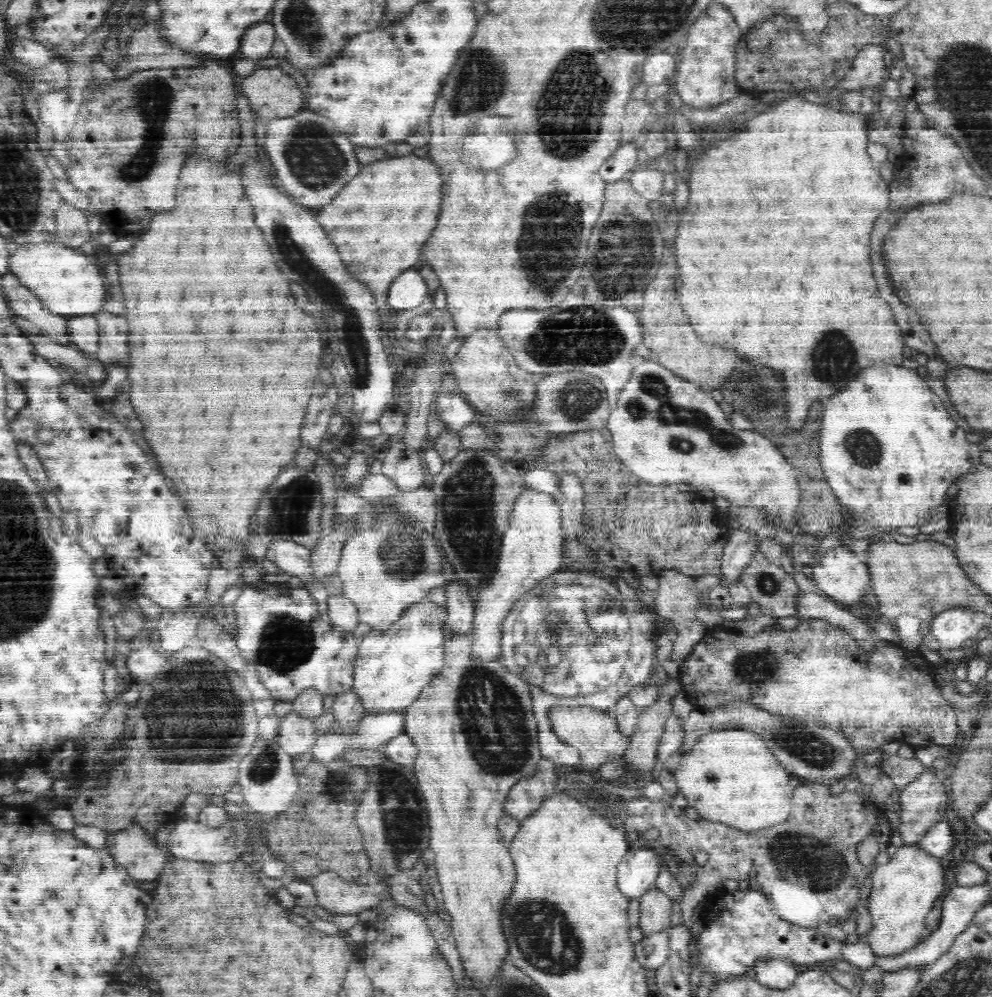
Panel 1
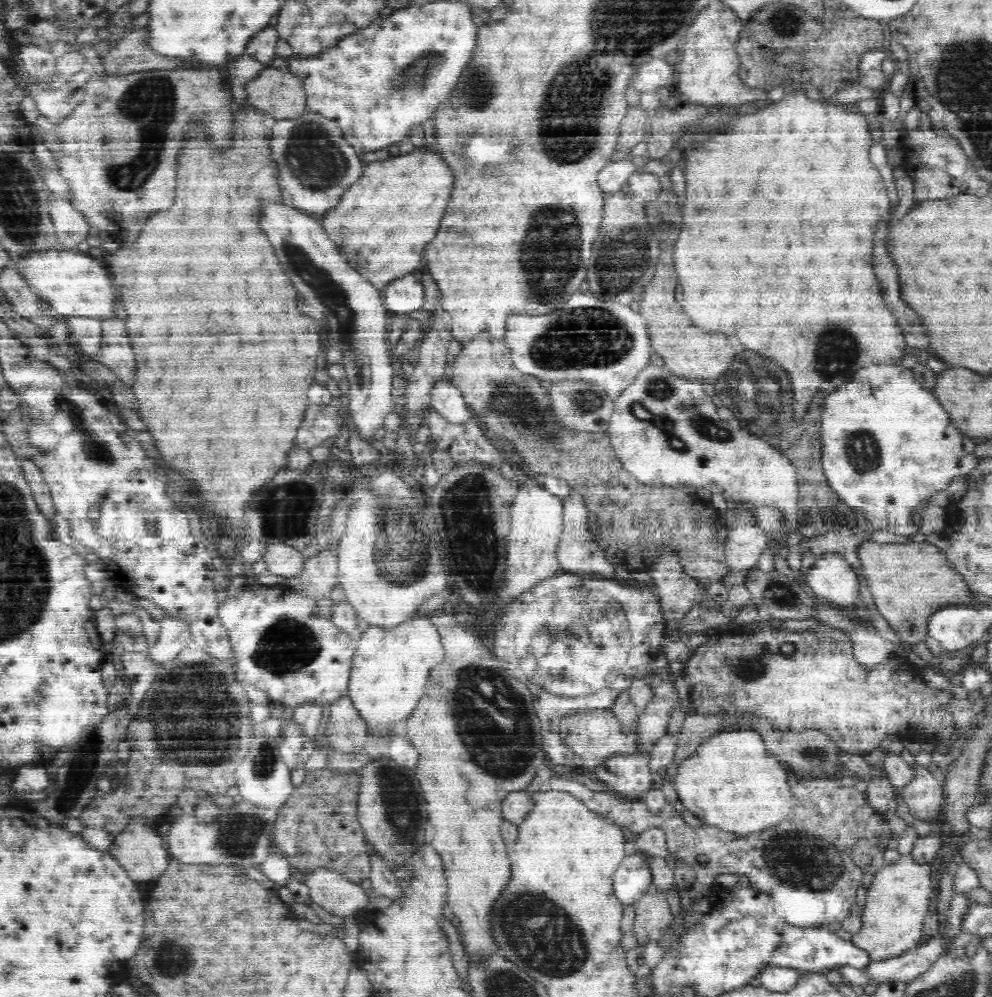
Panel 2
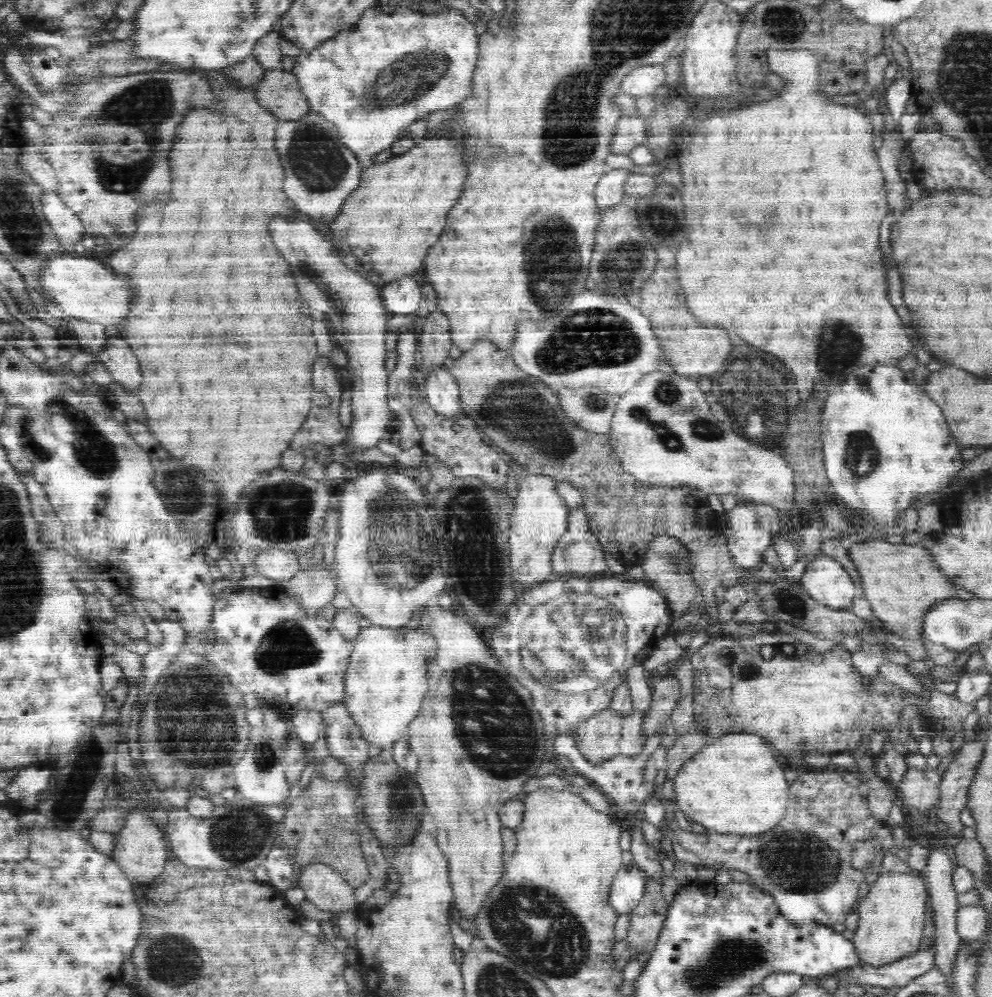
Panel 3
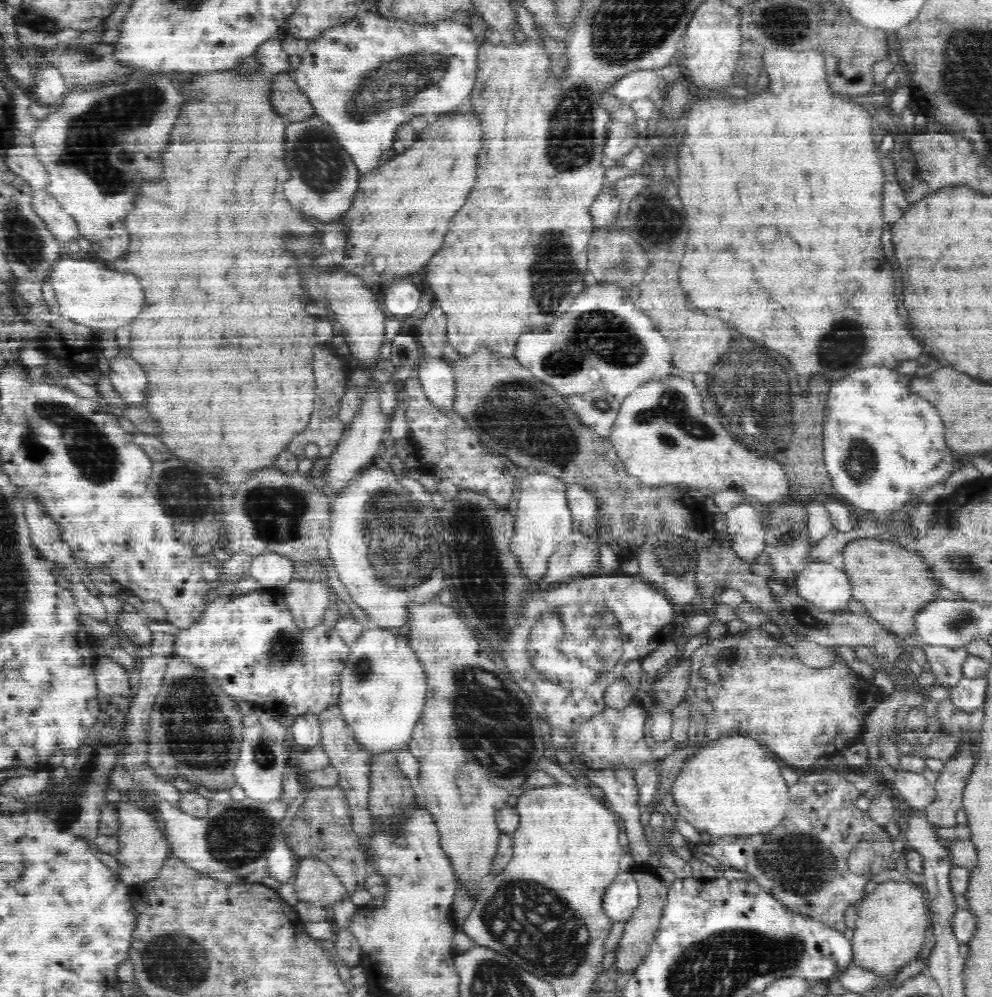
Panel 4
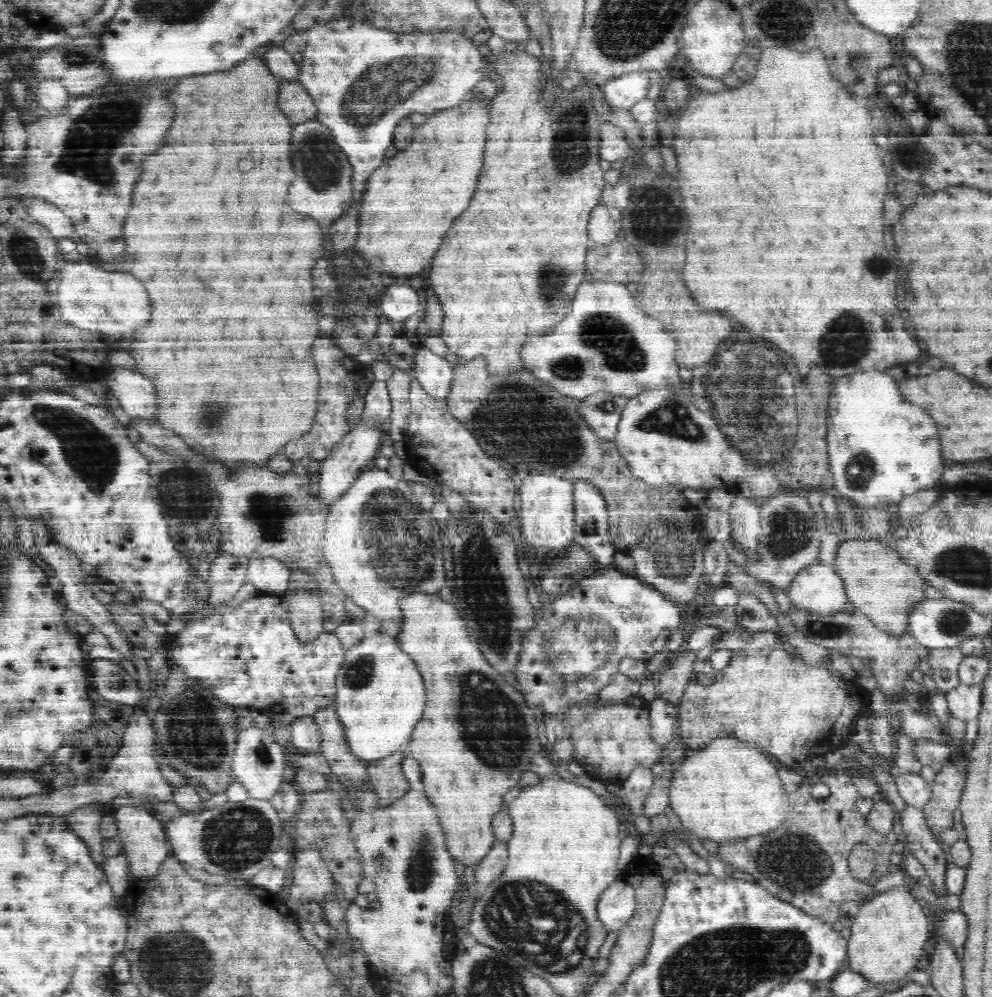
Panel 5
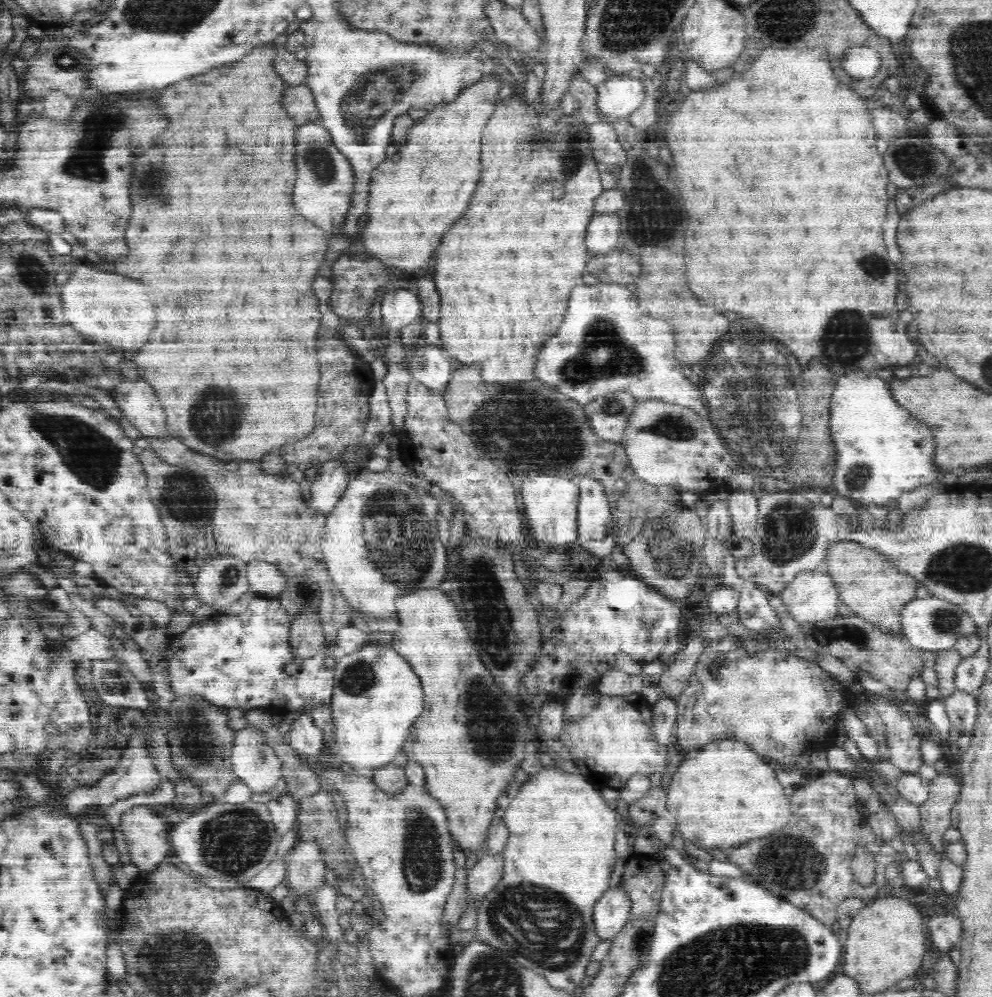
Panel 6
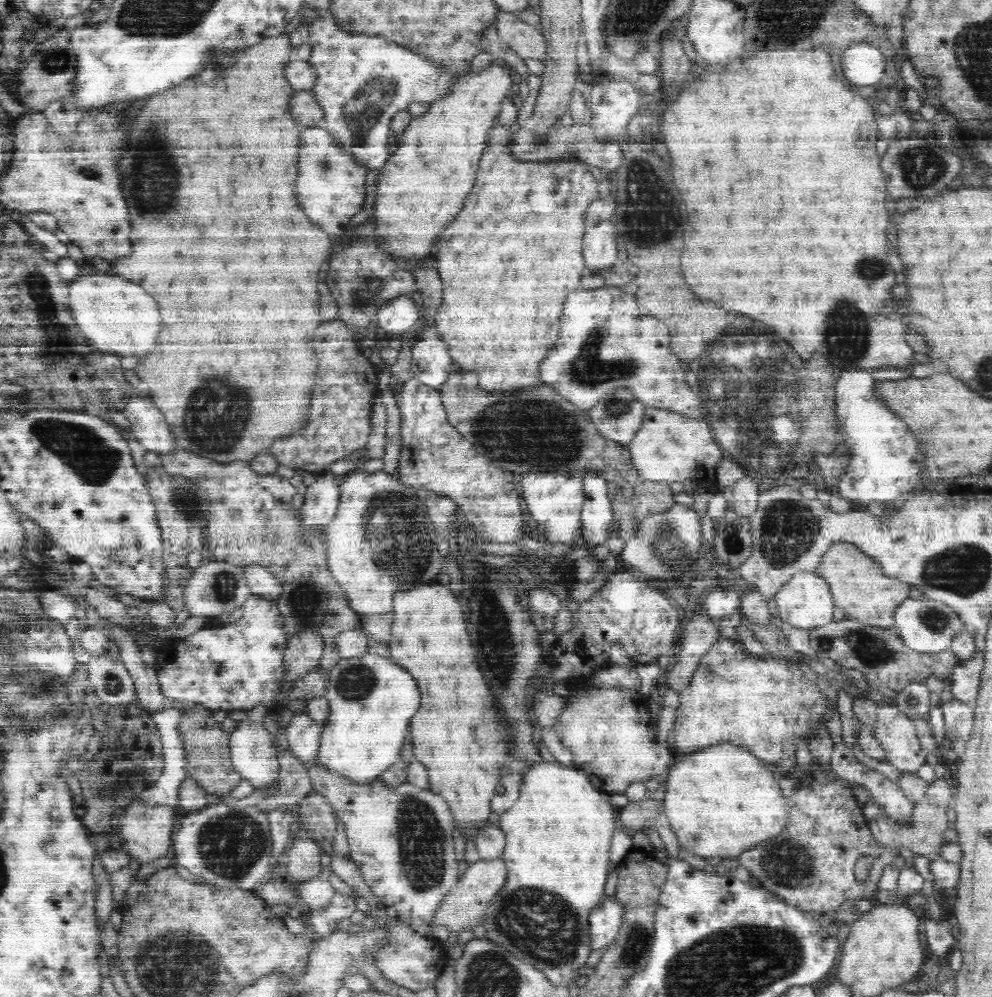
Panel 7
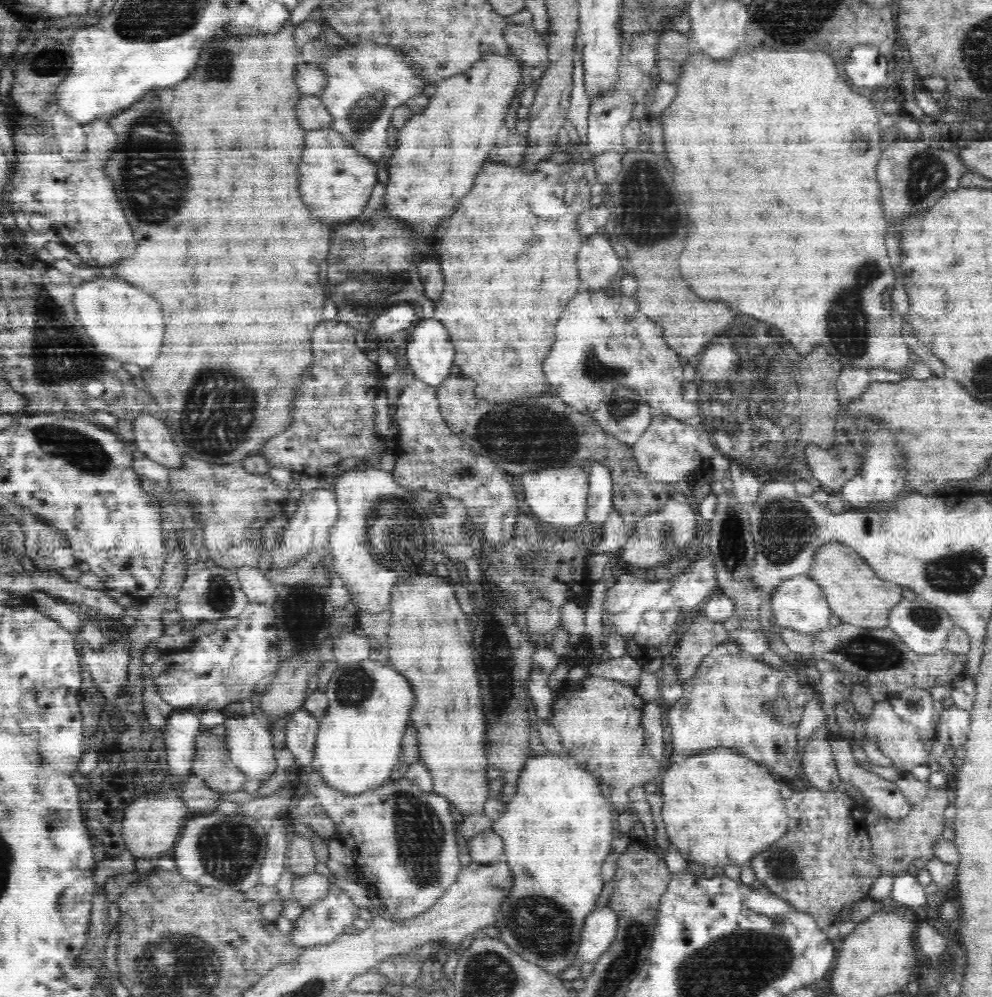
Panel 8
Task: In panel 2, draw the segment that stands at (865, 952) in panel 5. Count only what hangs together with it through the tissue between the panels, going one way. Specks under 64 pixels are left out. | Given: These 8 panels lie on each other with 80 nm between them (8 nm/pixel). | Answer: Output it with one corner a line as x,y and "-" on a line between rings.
912,852
900,853
900,858
884,865
875,874
867,889
862,915
862,928
851,940
872,957
872,961
901,956
916,949
923,937
924,920
937,898
939,883
936,879
937,861
916,860

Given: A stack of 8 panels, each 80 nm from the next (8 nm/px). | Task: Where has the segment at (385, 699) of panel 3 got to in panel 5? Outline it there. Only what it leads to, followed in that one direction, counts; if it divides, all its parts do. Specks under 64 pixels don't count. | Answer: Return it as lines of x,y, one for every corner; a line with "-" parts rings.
377,631
366,634
358,644
347,649
345,661
337,674
336,688
336,712
346,727
347,741
356,756
372,761
394,751
405,750
422,718
422,710
425,709
426,685
416,662
403,651
397,637

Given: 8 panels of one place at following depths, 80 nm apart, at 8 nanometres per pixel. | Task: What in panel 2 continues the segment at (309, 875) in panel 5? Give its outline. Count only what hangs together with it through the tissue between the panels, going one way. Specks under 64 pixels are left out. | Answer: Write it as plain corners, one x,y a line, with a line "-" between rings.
328,869
314,871
303,879
310,887
313,902
340,917
355,916
363,908
367,909
376,896
372,886
366,892
360,883

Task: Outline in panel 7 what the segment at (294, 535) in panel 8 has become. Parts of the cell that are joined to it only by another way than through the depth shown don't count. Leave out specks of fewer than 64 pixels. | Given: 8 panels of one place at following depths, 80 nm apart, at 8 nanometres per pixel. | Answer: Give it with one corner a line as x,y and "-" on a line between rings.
328,468
317,474
317,480
305,492
304,523
326,527
339,506
340,490
346,476
338,476

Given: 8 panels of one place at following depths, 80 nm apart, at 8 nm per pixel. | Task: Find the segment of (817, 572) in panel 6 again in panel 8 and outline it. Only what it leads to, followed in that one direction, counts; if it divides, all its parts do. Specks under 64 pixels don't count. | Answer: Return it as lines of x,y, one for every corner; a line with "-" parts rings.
809,573
792,576
791,579
780,584
772,597
774,623
778,627
789,626
802,632
814,633
828,626
830,616
832,616
827,597
823,586
820,586
814,577
810,577

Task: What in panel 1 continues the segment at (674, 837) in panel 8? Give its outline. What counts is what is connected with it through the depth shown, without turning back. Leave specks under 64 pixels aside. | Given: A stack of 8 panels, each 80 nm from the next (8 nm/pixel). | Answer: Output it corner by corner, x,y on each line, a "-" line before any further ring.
717,729
700,737
690,748
683,753
683,757
674,770
677,788
694,806
701,818
716,820
752,832
780,824
788,818
788,802
794,790
790,790
790,774
780,766
774,752
768,748
766,741
756,734
745,729

